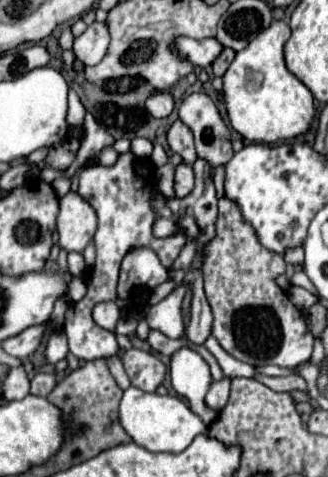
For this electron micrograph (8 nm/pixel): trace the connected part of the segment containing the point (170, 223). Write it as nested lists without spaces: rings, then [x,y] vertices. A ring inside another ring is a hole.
[[[197,159],[197,161],[195,161],[195,189],[193,189],[187,197],[183,197],[183,199],[167,199],[167,205],[171,207],[173,217],[171,217],[171,219],[159,217],[159,219],[155,221],[153,233],[155,233],[157,237],[167,237],[167,235],[171,235],[171,233],[177,229],[175,223],[179,221],[189,239],[193,239],[193,237],[199,239],[199,249],[201,249],[209,239],[213,239],[213,235],[215,235],[215,219],[217,219],[217,195],[215,195],[213,179],[211,179],[211,169],[207,167],[207,159]]]

